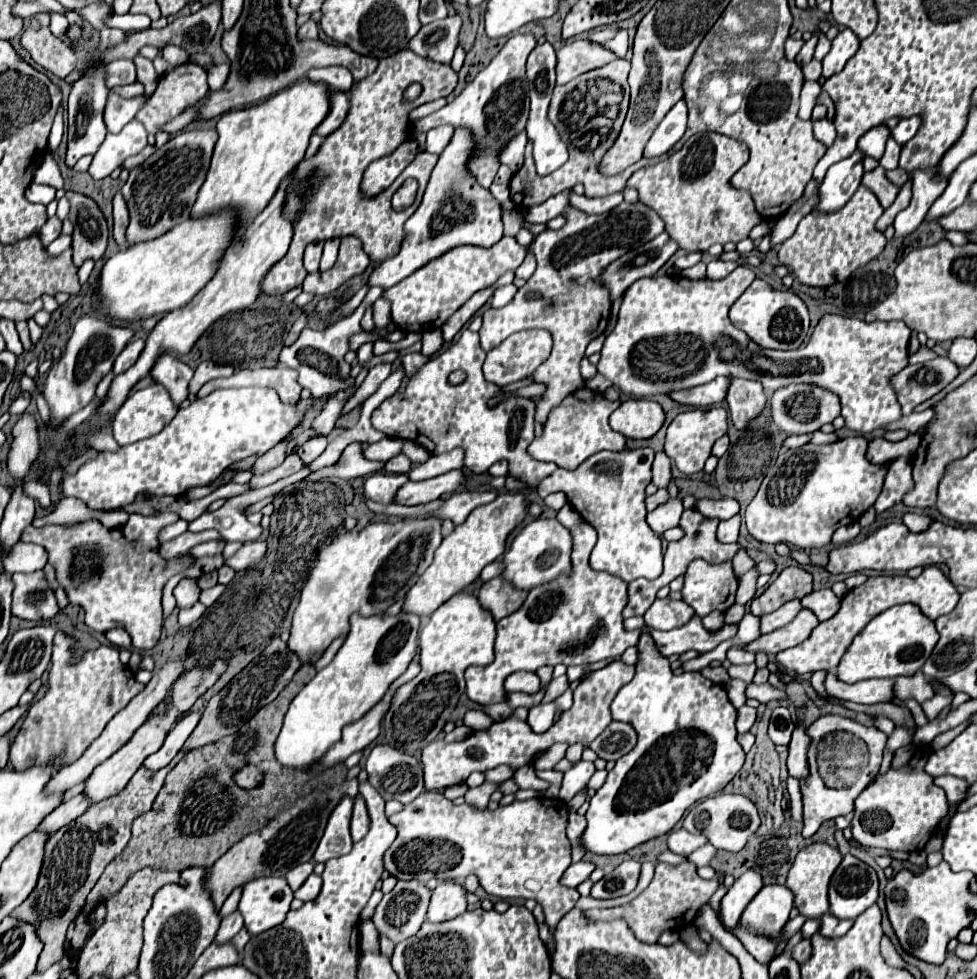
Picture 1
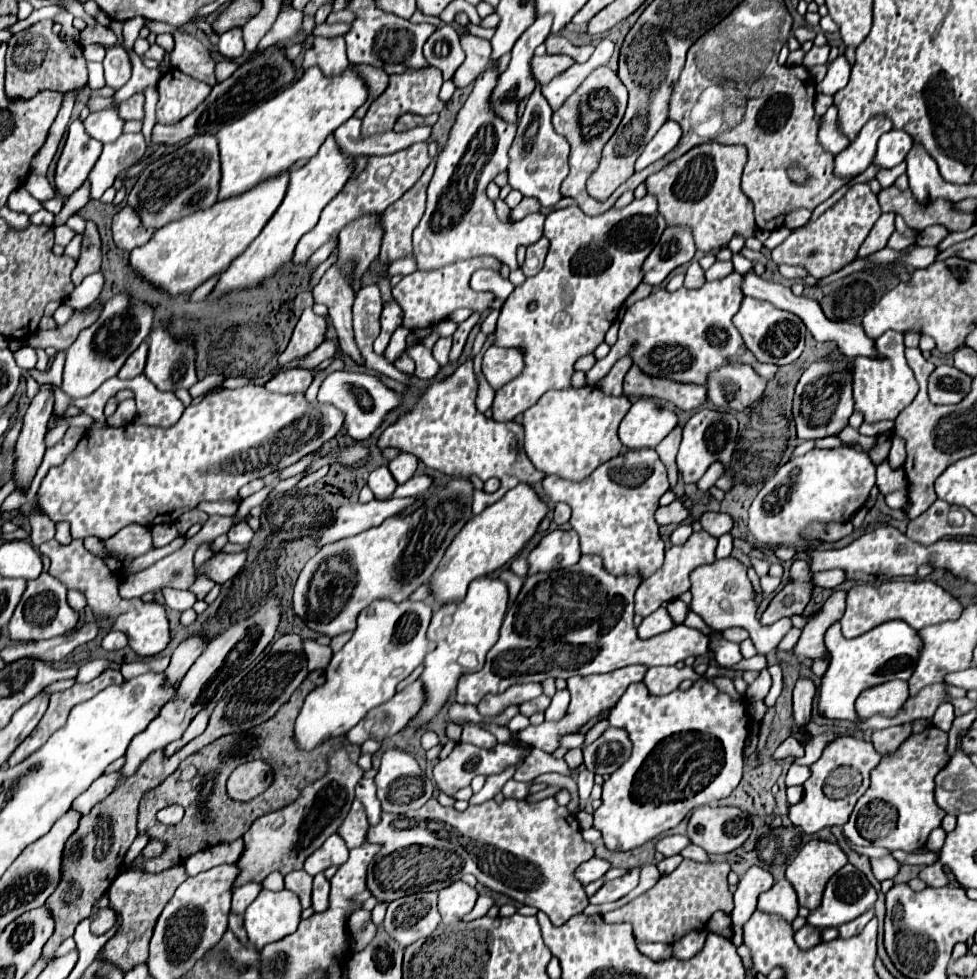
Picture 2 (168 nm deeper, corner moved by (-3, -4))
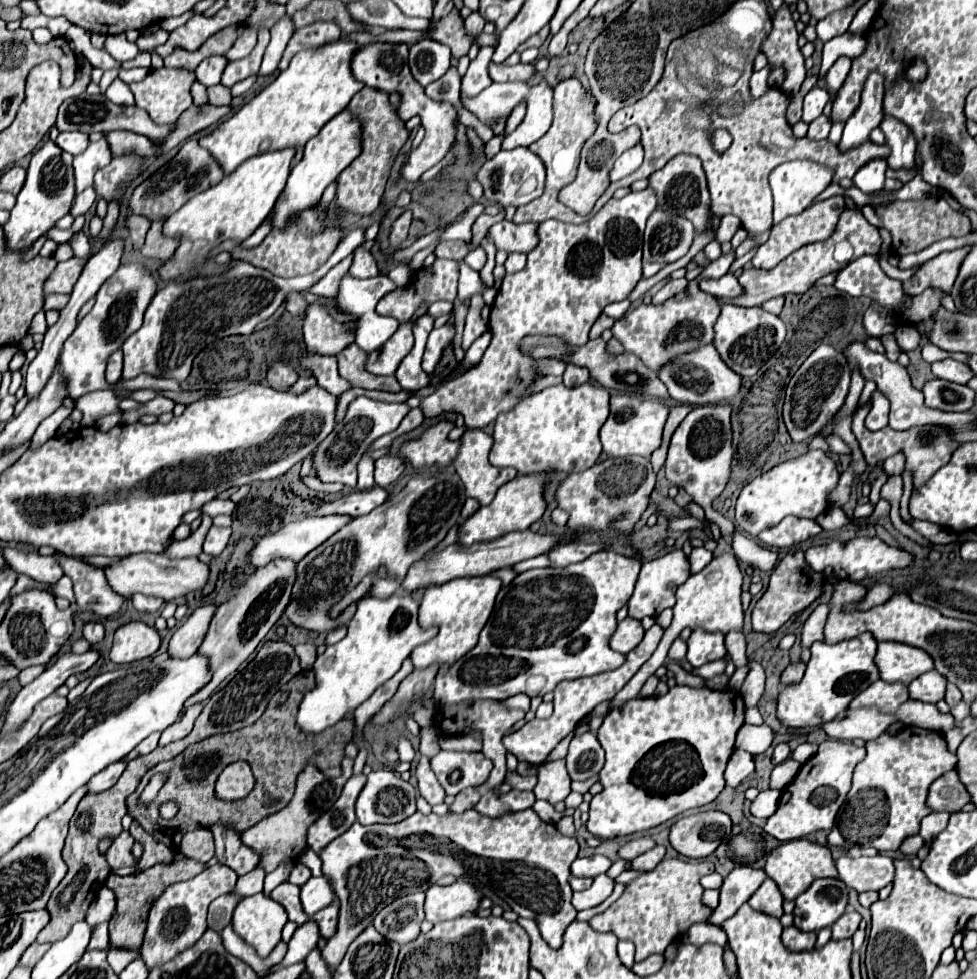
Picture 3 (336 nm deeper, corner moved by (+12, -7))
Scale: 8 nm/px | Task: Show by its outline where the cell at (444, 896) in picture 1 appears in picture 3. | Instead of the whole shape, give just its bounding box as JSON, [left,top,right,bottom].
[426,880,482,924]

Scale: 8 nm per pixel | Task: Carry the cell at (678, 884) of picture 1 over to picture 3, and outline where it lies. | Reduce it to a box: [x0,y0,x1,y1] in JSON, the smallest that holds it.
[590,860,714,962]

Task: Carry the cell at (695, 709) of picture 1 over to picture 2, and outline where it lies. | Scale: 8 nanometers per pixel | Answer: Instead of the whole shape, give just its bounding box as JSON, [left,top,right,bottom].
[593,679,751,851]

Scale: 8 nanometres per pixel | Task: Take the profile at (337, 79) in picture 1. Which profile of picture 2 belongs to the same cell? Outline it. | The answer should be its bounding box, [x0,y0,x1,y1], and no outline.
[303,37,349,75]

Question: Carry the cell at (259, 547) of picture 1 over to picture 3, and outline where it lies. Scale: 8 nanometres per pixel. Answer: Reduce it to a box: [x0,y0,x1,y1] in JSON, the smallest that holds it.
[104,552,210,600]

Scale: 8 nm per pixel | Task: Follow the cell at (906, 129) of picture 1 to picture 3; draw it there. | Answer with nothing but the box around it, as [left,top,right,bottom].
[852,158,888,194]

